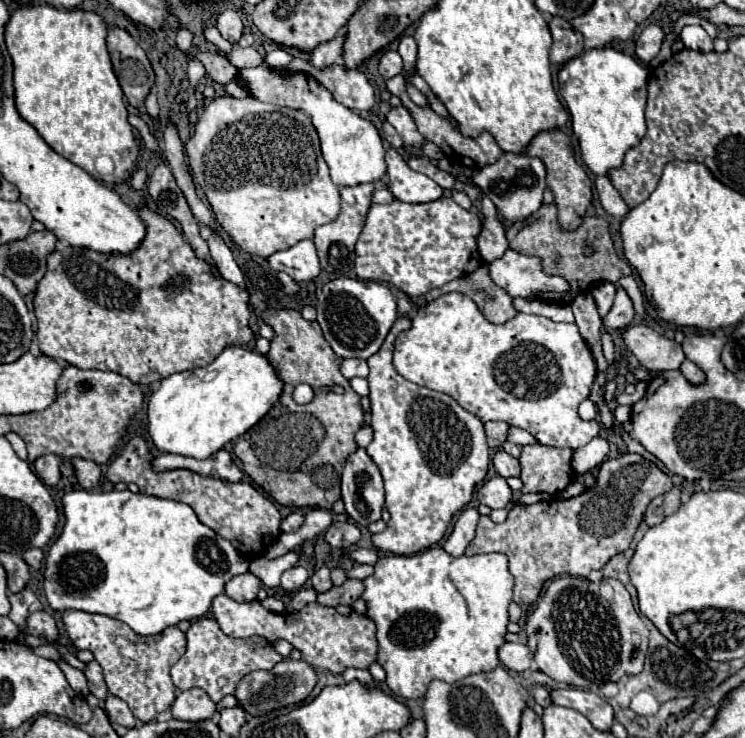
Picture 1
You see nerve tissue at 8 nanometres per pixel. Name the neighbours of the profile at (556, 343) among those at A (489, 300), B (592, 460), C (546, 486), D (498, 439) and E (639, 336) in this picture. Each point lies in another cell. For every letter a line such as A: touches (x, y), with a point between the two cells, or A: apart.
A: touches (476, 305)
B: touches (588, 442)
C: touches (557, 446)
D: touches (499, 421)
E: apart

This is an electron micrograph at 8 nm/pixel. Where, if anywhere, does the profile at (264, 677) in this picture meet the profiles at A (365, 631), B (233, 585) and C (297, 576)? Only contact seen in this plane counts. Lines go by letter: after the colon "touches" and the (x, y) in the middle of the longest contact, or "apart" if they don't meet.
A: touches (309, 663)
B: apart
C: apart

